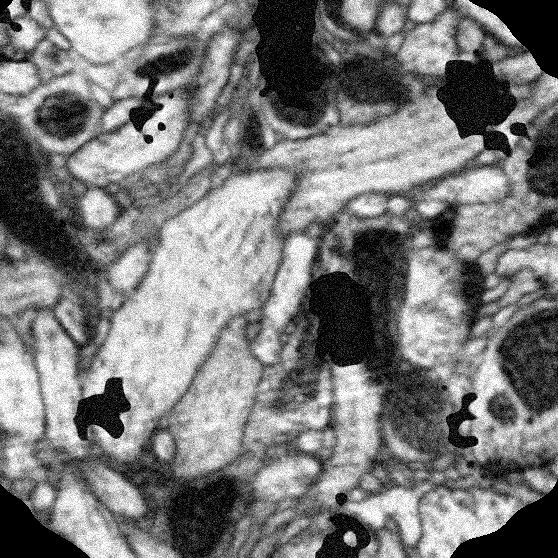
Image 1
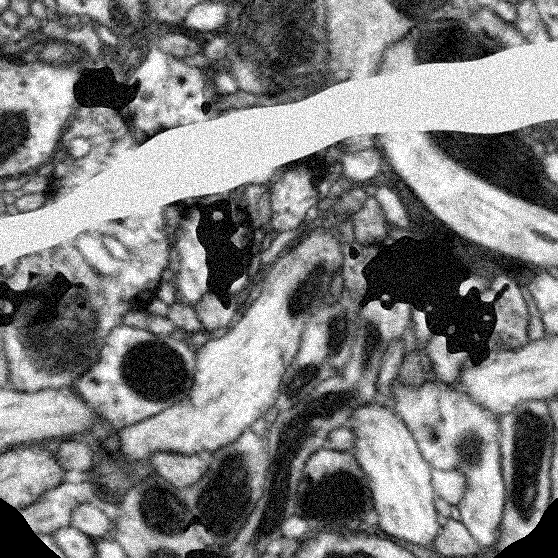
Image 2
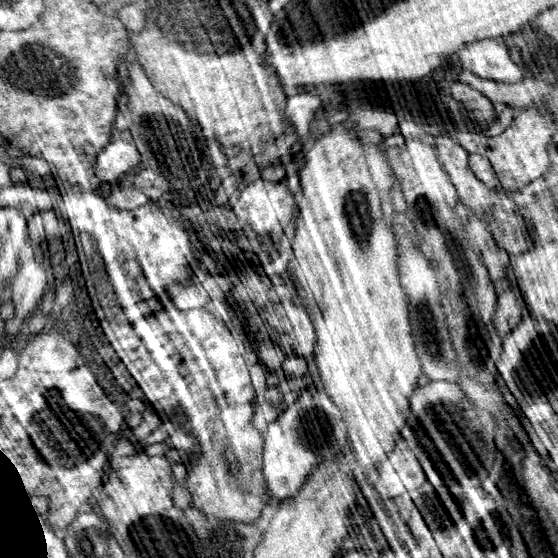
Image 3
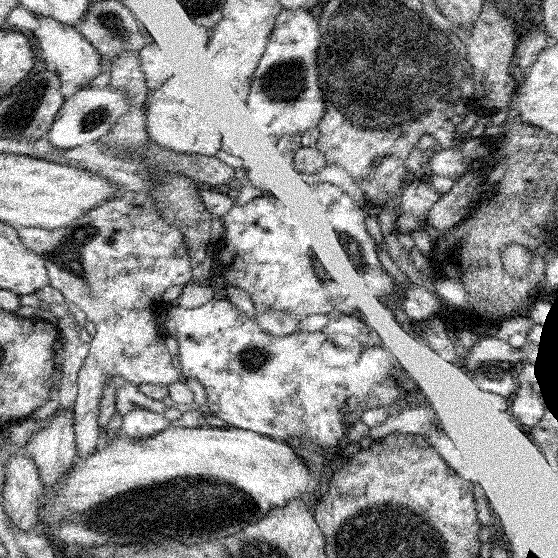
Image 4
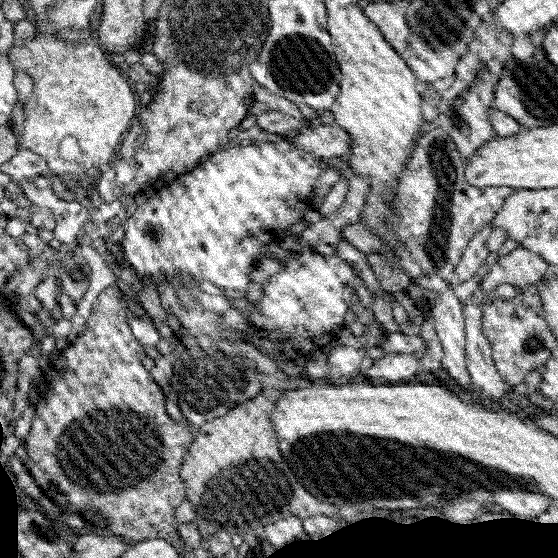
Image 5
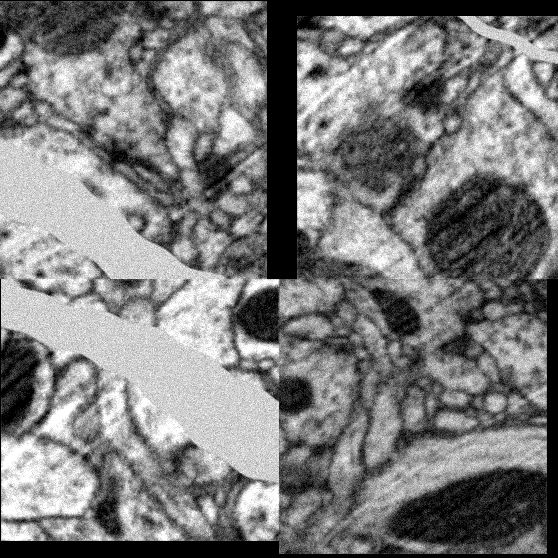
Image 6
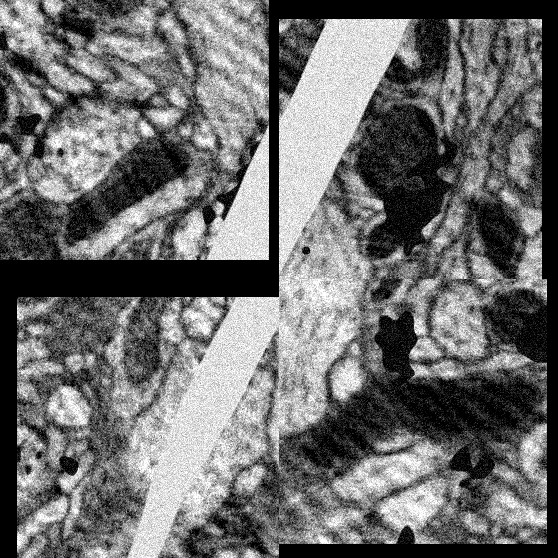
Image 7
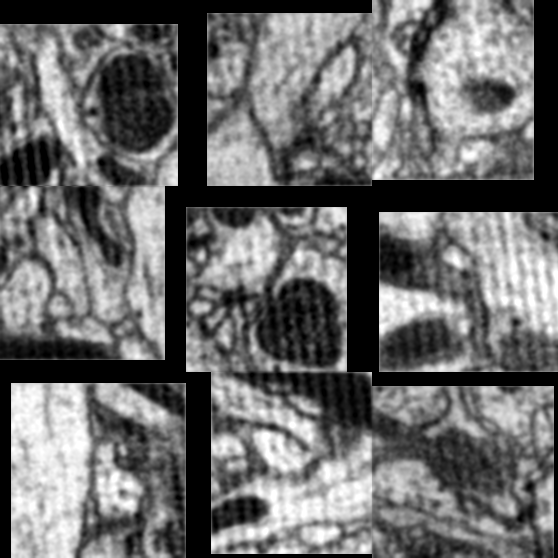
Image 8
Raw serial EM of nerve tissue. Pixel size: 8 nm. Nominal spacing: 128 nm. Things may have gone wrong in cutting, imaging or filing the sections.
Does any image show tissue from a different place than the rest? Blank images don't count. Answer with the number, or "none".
none

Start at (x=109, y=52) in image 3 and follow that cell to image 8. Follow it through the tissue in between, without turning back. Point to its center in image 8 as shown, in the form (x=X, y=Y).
(x=478, y=68)

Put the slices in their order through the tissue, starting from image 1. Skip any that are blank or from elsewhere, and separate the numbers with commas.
1, 7, 8, 3, 2, 5, 6, 4

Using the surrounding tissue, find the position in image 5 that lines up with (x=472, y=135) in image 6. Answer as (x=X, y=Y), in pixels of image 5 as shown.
(x=131, y=369)

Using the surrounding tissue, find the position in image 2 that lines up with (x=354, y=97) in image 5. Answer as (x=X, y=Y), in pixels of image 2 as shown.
(x=212, y=384)

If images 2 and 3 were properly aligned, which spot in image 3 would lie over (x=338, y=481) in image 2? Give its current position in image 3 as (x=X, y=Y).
(x=532, y=361)

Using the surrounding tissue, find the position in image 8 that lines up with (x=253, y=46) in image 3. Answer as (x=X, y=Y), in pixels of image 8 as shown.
(x=498, y=326)

